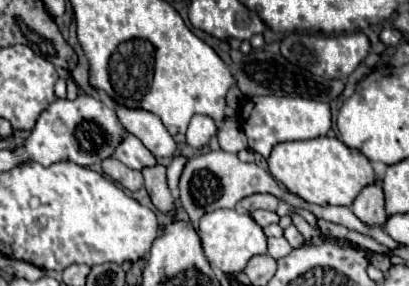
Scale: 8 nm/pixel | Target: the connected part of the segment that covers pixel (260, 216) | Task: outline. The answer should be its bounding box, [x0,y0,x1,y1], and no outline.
[251,209,279,227]

